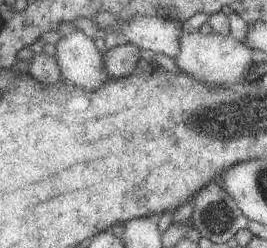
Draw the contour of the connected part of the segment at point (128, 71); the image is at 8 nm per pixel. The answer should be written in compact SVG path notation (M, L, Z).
M122 42L105 54L108 73L116 78L130 77L138 71L138 63L142 59L142 47Z

